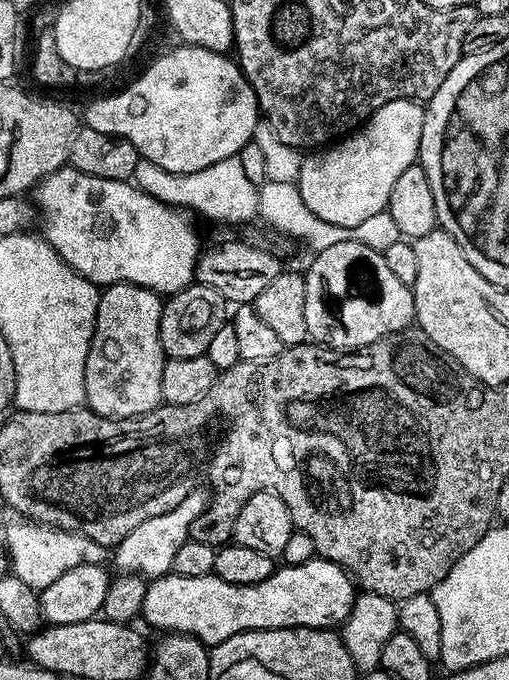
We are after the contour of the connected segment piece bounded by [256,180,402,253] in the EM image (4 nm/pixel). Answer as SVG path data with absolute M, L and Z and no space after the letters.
M265 180L258 187L258 210L257 217L268 228L273 228L276 232L281 232L284 236L289 236L292 240L301 240L306 247L312 248L313 253L326 250L326 246L338 246L338 242L362 242L379 252L385 252L389 247L399 240L401 234L394 218L390 218L387 210L373 214L371 218L366 218L366 222L358 222L358 226L347 228L346 226L334 226L334 222L325 222L318 218L318 214L310 211L310 206L302 202L302 194L295 183L272 182Z

